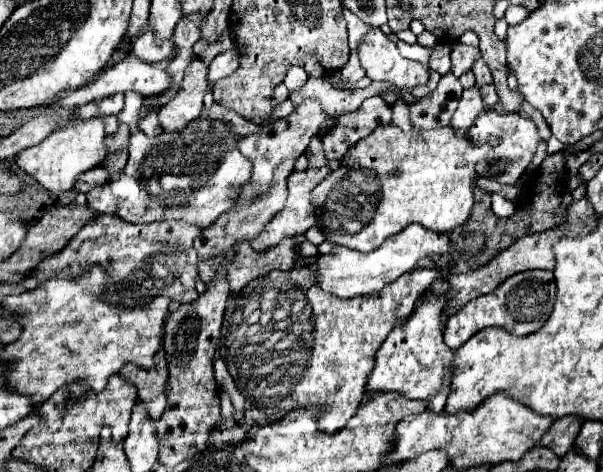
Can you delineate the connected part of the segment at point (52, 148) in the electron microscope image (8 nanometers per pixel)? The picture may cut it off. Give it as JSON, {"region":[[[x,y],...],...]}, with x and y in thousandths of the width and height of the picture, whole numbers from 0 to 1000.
{"region":[[[159,246],[153,254],[149,250],[133,254],[119,267],[90,275],[80,292],[73,292],[73,301],[36,318],[27,335],[30,352],[40,364],[46,364],[50,373],[56,373],[76,403],[83,403],[90,411],[119,403],[126,390],[126,377],[133,369],[166,352],[172,343],[172,331],[179,331],[176,305],[172,305],[172,297],[176,297],[172,254],[176,254],[176,246]]]}

